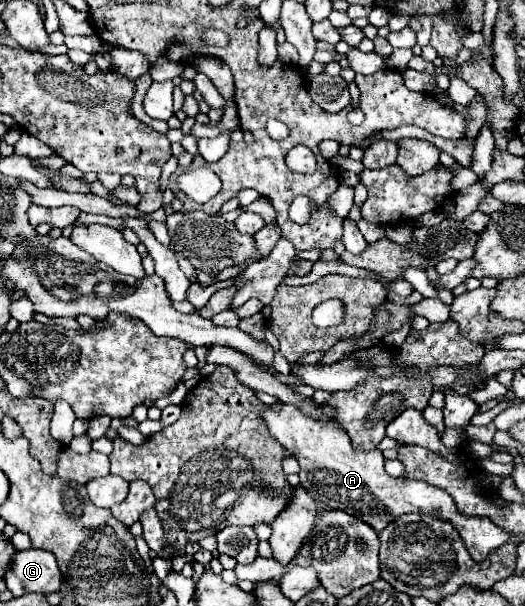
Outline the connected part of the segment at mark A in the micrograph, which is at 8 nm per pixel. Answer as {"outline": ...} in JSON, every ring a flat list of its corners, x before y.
{"outline":[[279,400,261,410,261,418,265,420,271,436,281,442,299,462,299,486,305,488,321,506,357,516,377,532,383,530,393,518,409,512,431,512,439,518,443,516,443,520,451,520,459,536,463,536,463,542,475,560,485,560,491,550,509,540,509,534,497,528,489,518,473,518,457,512,455,502,445,490,419,480,401,480,389,476,383,468,381,450,355,452,347,432,343,432,333,422,319,422,311,416,305,416,293,404,283,404]]}

